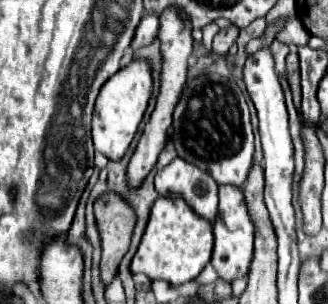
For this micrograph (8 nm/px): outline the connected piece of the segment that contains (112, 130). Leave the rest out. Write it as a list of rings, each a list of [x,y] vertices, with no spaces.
[[[146,60],[130,62],[128,66],[120,68],[112,78],[108,78],[108,82],[100,88],[92,116],[92,140],[96,152],[104,154],[108,160],[122,160],[146,112],[150,94],[152,94],[152,72]]]

